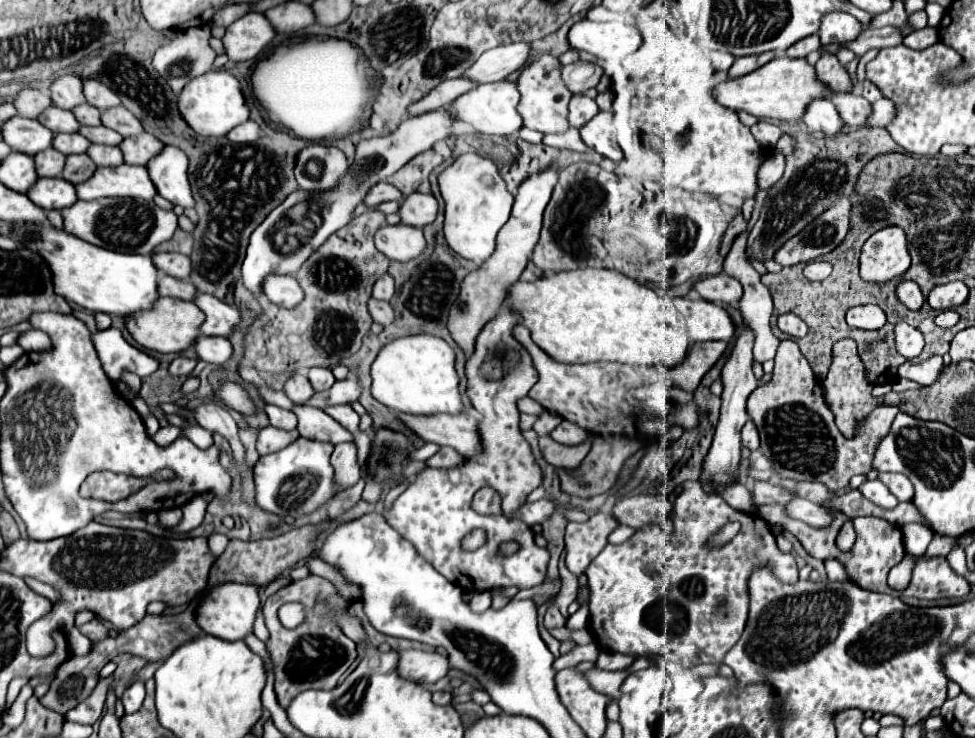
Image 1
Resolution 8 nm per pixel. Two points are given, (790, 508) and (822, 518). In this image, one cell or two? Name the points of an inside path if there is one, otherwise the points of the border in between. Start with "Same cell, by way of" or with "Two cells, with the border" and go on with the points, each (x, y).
Same cell, by way of (800, 513)

